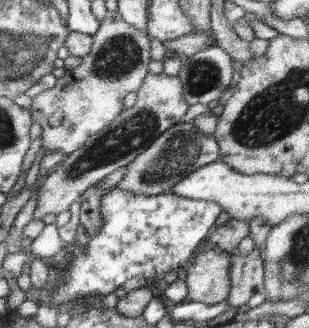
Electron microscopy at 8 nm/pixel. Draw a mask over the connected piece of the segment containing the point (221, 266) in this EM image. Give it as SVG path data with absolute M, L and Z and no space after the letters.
M206 247L200 251L198 258L194 258L194 262L187 267L186 301L208 306L225 301L233 288L233 280L230 279L230 259L230 253L217 247Z

